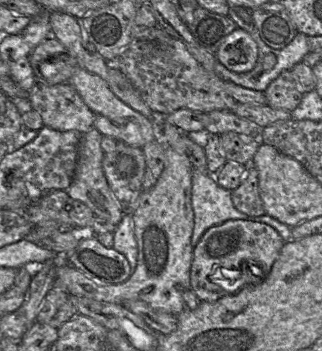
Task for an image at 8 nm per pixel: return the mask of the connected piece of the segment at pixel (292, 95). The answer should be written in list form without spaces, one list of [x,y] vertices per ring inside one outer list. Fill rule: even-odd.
[[[291,70],[283,71],[264,91],[267,105],[292,112],[301,102],[301,93]]]

